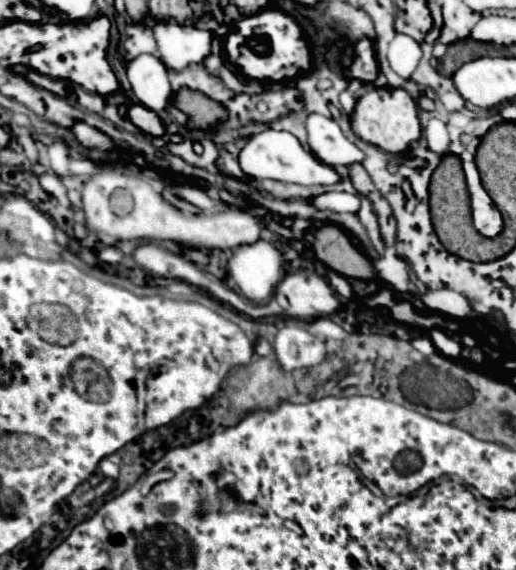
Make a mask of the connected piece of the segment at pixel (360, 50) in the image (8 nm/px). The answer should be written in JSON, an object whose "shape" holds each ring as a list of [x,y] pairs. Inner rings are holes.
{"shape":[[[364,38],[356,44],[357,59],[354,64],[343,70],[347,79],[362,80],[362,82],[374,82],[378,78],[378,62],[374,54],[372,40]]]}

